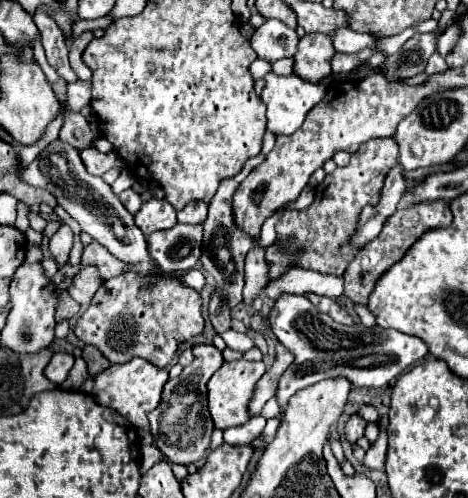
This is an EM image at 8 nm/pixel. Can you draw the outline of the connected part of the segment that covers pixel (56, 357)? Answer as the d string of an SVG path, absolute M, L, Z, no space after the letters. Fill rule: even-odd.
M54 353L52 359L50 359L50 363L48 363L46 369L44 369L44 375L46 375L52 383L60 385L60 383L68 377L72 365L74 365L74 357L72 357L72 355L68 355L68 353Z

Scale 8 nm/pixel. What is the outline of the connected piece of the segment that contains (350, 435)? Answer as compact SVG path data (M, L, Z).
M352 415L346 423L346 439L350 443L356 443L356 439L364 435L364 427L366 427L366 421L360 415Z

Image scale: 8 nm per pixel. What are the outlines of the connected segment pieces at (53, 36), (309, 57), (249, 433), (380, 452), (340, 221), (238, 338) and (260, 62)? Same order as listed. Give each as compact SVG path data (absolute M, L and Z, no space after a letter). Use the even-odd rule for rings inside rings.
M38 7L36 15L34 15L34 23L40 31L42 37L42 45L46 49L46 59L50 63L50 67L56 69L56 73L66 81L66 83L74 83L78 81L76 73L72 71L70 63L68 63L68 47L66 47L66 37L60 31L60 27L48 17L48 13Z
M308 33L298 43L298 51L294 55L294 73L304 81L320 83L332 73L330 59L334 53L336 49L332 47L332 39L328 35Z
M262 415L250 419L248 423L244 425L238 425L238 427L228 427L224 429L224 443L230 443L230 445L250 445L250 441L262 433L266 425L266 419Z
M386 417L380 421L382 423L382 429L380 429L380 437L376 441L374 447L370 447L366 451L366 457L364 457L364 465L370 469L380 469L384 471L385 461L386 461Z
M392 137L366 141L350 159L346 167L336 167L332 177L326 175L322 187L316 187L316 199L308 209L286 209L276 223L276 243L288 253L298 253L292 267L312 269L324 275L342 277L348 263L356 257L358 249L352 245L360 211L366 205L378 205L384 177L390 167L398 163L398 145Z
M234 329L224 331L224 333L222 333L222 339L226 341L226 345L228 345L230 349L236 349L236 351L250 351L252 347L256 347L254 341L252 341L246 333L238 333L238 331L234 331Z
M256 59L256 61L250 65L250 71L254 73L254 79L262 79L262 77L270 71L270 61L266 61L266 59Z

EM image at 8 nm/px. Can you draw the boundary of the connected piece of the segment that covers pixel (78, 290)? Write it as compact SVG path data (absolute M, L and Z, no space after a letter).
M88 265L78 271L68 293L76 303L88 305L94 293L100 289L100 285L102 285L102 277L98 277L98 269L94 269L94 265Z

